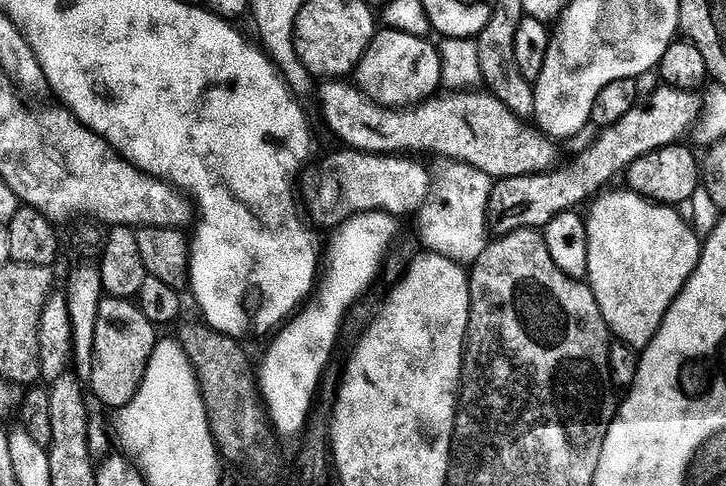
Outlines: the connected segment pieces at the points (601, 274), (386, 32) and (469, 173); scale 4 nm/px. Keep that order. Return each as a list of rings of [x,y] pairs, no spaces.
[[[631,190],[623,191],[597,195],[591,201],[592,209],[586,212],[586,283],[613,337],[643,350],[656,337],[670,306],[700,265],[702,240],[675,207],[658,204]]]
[[[390,27],[377,31],[372,44],[356,67],[355,87],[388,108],[401,109],[432,99],[442,88],[443,58],[440,57],[439,47],[430,41],[423,36],[402,34]]]
[[[452,162],[446,167],[444,177],[435,179],[429,201],[417,213],[420,236],[427,251],[451,256],[457,262],[472,262],[490,243],[486,238],[486,216],[490,212],[494,180],[469,164]]]

